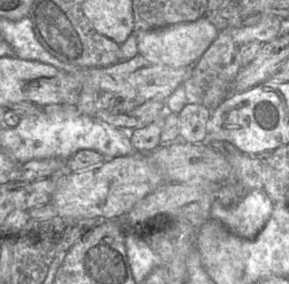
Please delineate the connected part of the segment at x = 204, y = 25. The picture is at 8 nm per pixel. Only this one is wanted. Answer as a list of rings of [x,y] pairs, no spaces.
[[[205,16],[193,22],[153,28],[137,34],[139,54],[151,62],[161,62],[173,68],[192,67],[216,39],[219,30]]]

